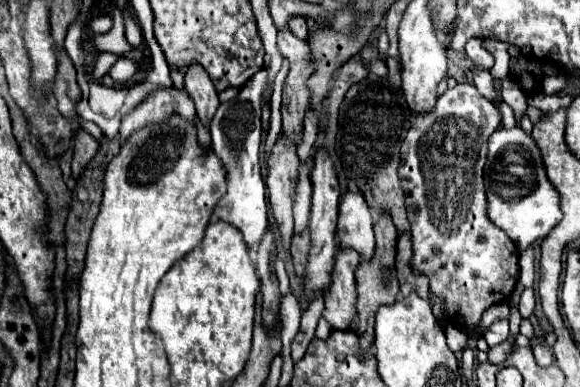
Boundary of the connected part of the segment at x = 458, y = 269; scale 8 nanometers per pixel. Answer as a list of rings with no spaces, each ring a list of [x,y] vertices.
[[[457,83],[453,89],[447,89],[439,99],[437,107],[431,113],[415,115],[409,133],[401,145],[401,165],[399,179],[405,193],[407,219],[411,223],[411,241],[413,257],[411,269],[419,275],[427,275],[429,289],[433,295],[445,303],[445,319],[459,329],[477,329],[481,315],[495,303],[507,301],[519,277],[519,251],[515,243],[489,221],[487,217],[487,197],[483,187],[483,165],[487,159],[487,139],[493,131],[499,129],[501,113],[487,101],[473,85]]]

